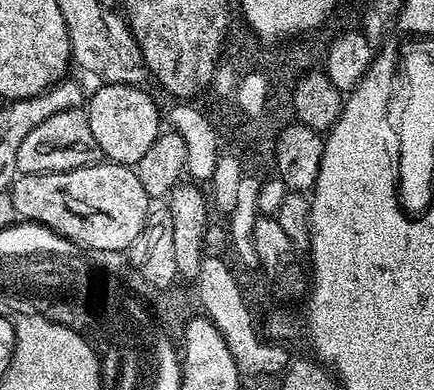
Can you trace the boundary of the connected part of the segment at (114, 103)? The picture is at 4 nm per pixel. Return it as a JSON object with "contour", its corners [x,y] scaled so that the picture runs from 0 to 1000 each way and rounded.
{"contour":[[[233,213],[228,223],[230,228],[214,246],[210,238],[198,256],[207,344],[217,344],[217,364],[226,364],[233,403],[263,421],[313,426],[373,338],[373,287],[359,279],[348,241],[329,236],[329,223],[244,213]]]}

